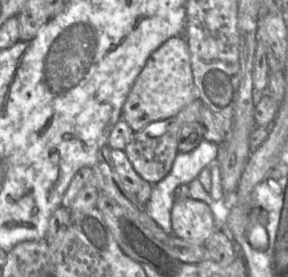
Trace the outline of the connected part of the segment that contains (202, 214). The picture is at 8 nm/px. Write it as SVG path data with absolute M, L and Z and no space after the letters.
M190 197L174 202L171 225L173 235L195 245L206 246L216 230L211 207Z

